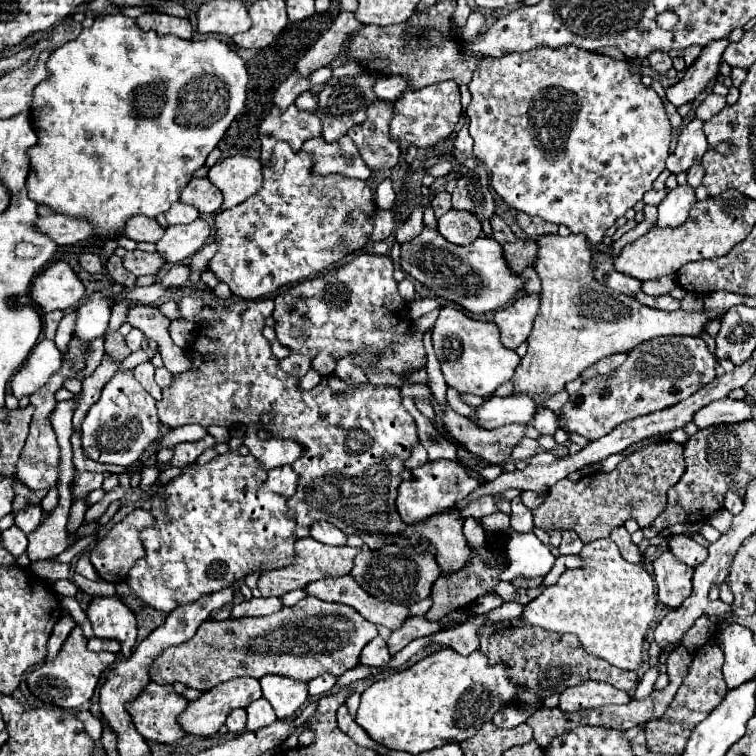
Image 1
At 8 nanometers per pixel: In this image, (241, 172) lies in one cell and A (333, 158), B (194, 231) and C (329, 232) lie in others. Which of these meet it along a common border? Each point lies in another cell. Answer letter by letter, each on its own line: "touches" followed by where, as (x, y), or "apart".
A: apart
B: apart
C: touches (250, 196)

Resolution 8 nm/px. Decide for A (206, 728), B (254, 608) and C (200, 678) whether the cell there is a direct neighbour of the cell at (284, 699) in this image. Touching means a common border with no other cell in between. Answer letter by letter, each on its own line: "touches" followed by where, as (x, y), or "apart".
A: touches (260, 687)
B: apart
C: touches (285, 676)

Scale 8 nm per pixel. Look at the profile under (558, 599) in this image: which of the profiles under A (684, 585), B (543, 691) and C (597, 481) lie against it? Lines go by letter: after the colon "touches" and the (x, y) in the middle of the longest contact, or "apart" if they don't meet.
A: touches (655, 586)
B: touches (580, 643)
C: touches (596, 539)

